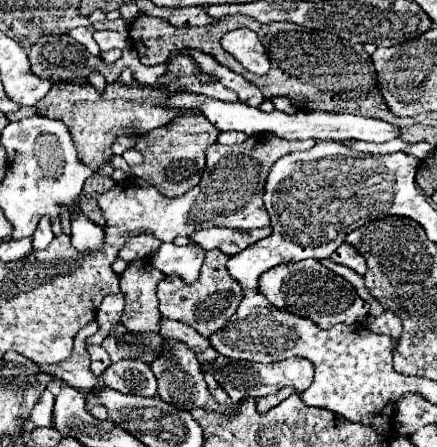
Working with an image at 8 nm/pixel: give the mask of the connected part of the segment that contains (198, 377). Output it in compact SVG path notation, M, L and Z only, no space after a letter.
M166 339L166 353L162 353L156 361L152 361L152 371L158 379L158 397L174 407L180 407L180 409L186 409L190 411L192 405L196 407L202 407L202 409L210 409L210 411L218 411L222 415L234 415L238 411L238 407L242 405L242 401L238 403L226 403L226 405L218 405L214 401L214 397L210 395L208 387L206 387L206 381L204 381L204 375L200 371L200 363L194 355L192 349L188 349L186 345L182 345L180 341L174 341L174 339Z

